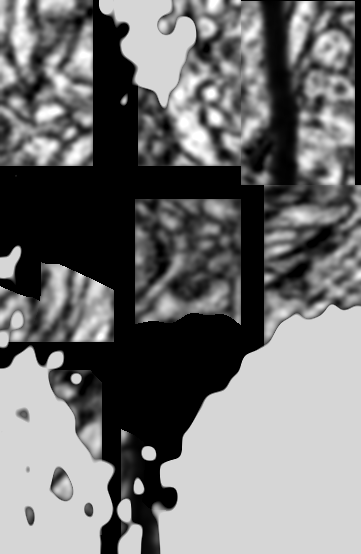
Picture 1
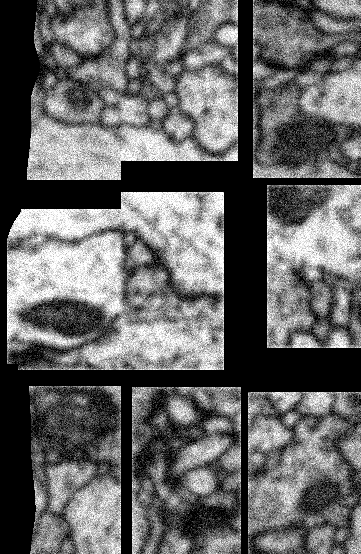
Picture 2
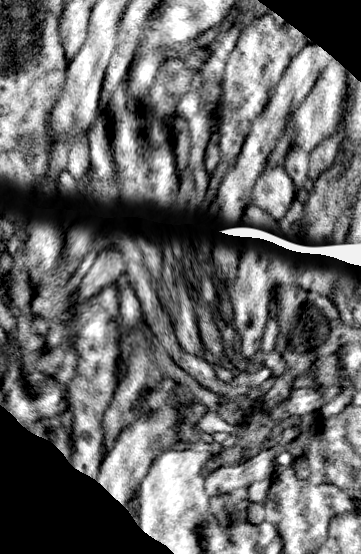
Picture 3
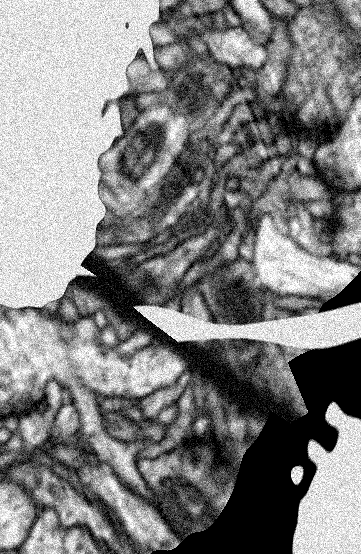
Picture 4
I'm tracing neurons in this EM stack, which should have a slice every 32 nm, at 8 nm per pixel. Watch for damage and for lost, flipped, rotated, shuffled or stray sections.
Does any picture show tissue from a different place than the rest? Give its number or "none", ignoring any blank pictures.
2

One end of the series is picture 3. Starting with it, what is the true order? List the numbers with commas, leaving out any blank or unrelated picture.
3, 1, 4

